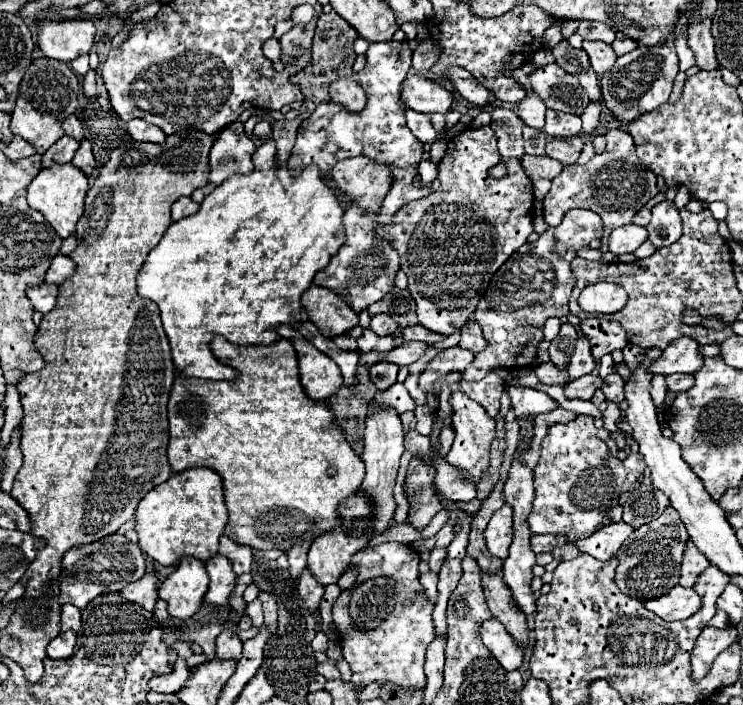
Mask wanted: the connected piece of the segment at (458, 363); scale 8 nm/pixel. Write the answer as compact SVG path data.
M448 348L442 350L440 354L436 354L430 362L428 368L424 372L420 372L418 376L418 388L426 390L426 404L436 410L438 408L438 396L434 394L434 384L444 378L450 372L464 372L464 368L474 360L474 354L462 348Z

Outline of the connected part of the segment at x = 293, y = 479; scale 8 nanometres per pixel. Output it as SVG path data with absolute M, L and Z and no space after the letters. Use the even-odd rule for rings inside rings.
M214 338L212 352L241 374L236 380L174 380L168 402L168 460L172 470L208 466L224 476L224 498L230 516L226 534L236 544L246 544L256 550L288 552L294 544L314 542L328 530L340 526L338 506L360 490L364 462L344 440L342 426L334 422L332 408L326 402L308 398L304 392L294 344L278 338L268 346L236 346L226 338ZM328 468L336 468L336 474L330 476Z

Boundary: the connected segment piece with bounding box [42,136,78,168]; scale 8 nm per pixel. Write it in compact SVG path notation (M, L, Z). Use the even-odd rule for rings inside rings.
M62 136L48 152L42 156L42 168L48 168L52 162L70 162L74 152L78 150L78 140L72 140L70 136Z

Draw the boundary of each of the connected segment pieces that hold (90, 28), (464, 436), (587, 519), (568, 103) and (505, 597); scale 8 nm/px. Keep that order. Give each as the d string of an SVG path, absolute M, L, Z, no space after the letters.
M40 20L38 46L54 60L72 62L80 54L88 54L96 28L90 20Z
M452 384L452 398L450 398L450 404L454 408L454 414L452 414L452 428L456 430L456 438L454 438L454 444L446 456L448 464L452 464L456 470L462 472L462 476L466 480L470 480L472 484L480 484L482 480L482 474L488 470L490 466L490 444L492 440L496 438L496 426L494 426L494 420L488 418L486 410L482 410L480 404L472 402L462 390L458 384Z
M576 416L568 424L550 424L548 434L542 440L542 450L540 450L540 460L534 468L534 488L536 488L536 498L534 498L534 508L532 514L528 516L530 532L532 534L556 534L556 536L566 536L568 542L576 542L582 538L588 538L594 534L602 518L608 514L612 506L618 504L620 496L630 490L638 482L638 478L644 474L646 466L636 464L636 454L628 456L624 460L618 460L608 452L608 446L604 440L596 436L596 426L592 416Z
M556 64L536 68L532 74L528 74L528 80L530 80L532 92L542 98L546 108L582 114L590 102L578 78L564 72Z
M480 572L480 576L482 576L482 588L484 588L484 596L486 596L490 612L500 624L504 624L506 632L512 634L516 644L522 650L526 650L528 634L530 634L526 616L520 614L520 608L516 608L512 592L506 586L504 578L500 574L486 574L486 572Z

